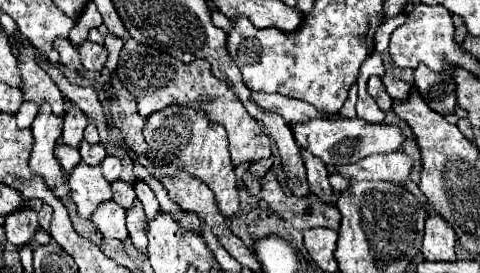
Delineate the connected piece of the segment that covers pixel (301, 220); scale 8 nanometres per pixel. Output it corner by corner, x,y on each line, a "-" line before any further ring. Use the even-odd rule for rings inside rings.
246,172
244,182
246,188
252,192
252,196
264,200
274,212
278,212
296,230
308,230
318,226
338,230
340,226
340,212
336,208
322,204
314,194
296,198
284,192
274,172
268,172
264,180
256,180
250,172

